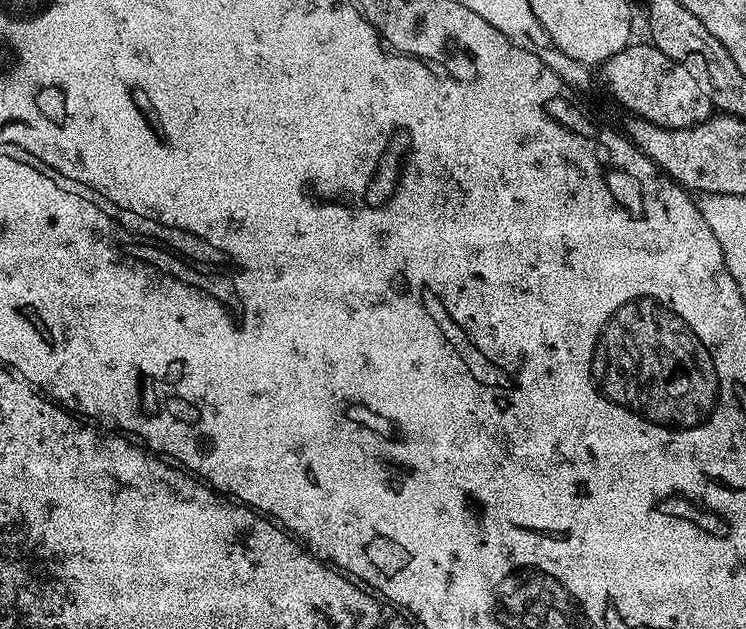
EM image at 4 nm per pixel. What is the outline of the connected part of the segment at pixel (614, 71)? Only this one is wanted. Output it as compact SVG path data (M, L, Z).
M651 42L627 44L606 61L599 72L605 90L625 108L625 113L641 116L651 124L663 128L689 128L713 115L710 100L689 71L662 54Z

